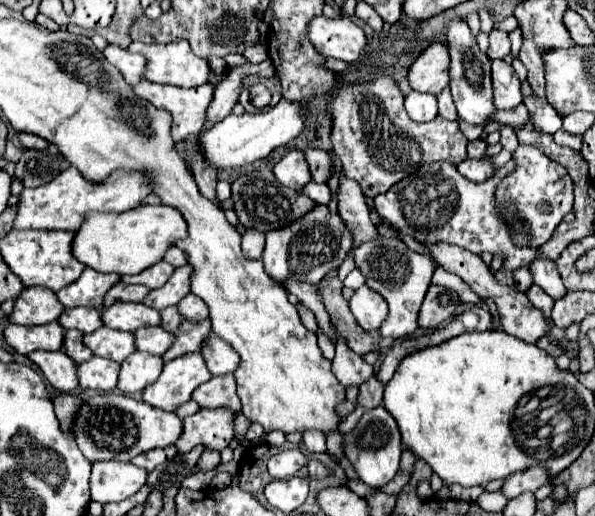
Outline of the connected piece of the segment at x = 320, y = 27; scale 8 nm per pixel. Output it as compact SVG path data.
M313 18L309 24L309 38L323 56L343 62L355 62L369 46L365 32L351 18Z

